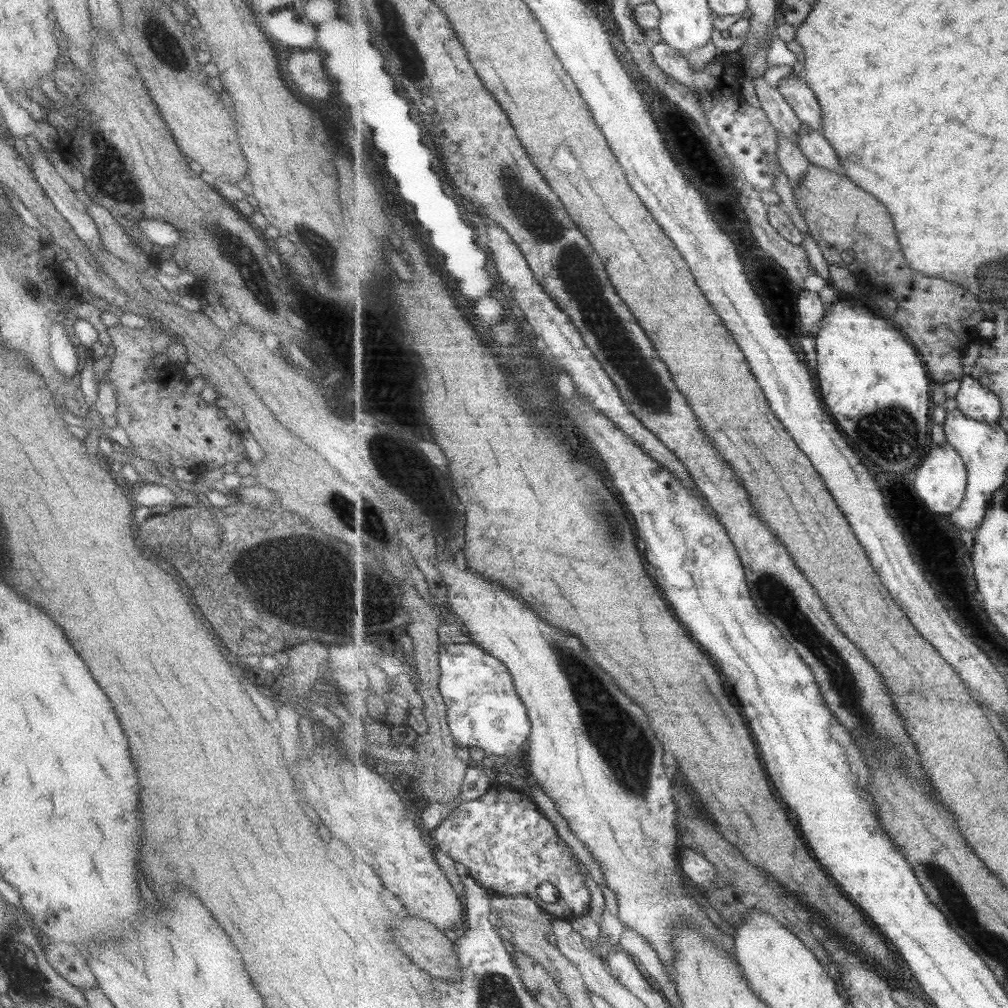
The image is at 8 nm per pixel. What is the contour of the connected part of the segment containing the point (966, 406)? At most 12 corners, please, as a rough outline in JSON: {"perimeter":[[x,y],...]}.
{"perimeter":[[971,374],[960,382],[958,410],[998,424],[1002,403]]}

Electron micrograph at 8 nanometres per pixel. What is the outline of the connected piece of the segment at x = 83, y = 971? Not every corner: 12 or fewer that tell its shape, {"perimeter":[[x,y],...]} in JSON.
{"perimeter":[[48,943],[44,956],[59,976],[78,990],[97,985],[83,952]]}

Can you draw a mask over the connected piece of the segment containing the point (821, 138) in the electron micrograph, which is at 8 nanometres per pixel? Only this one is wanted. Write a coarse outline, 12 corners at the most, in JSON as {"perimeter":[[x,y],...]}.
{"perimeter":[[803,125],[798,145],[814,165],[844,172],[827,137]]}

